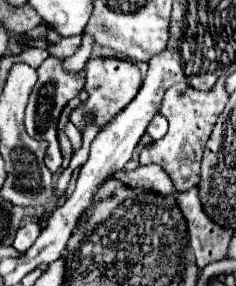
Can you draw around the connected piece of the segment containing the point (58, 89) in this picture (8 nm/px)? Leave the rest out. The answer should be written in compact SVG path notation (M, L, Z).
M47 57L47 61L37 69L39 79L31 91L29 97L29 105L25 111L25 129L27 133L37 139L37 141L47 141L47 151L45 151L45 165L51 173L57 173L61 167L61 147L59 147L59 139L57 139L57 121L61 111L65 109L65 105L71 101L69 97L75 97L83 85L85 85L85 71L65 71L63 67L63 59L61 57Z

